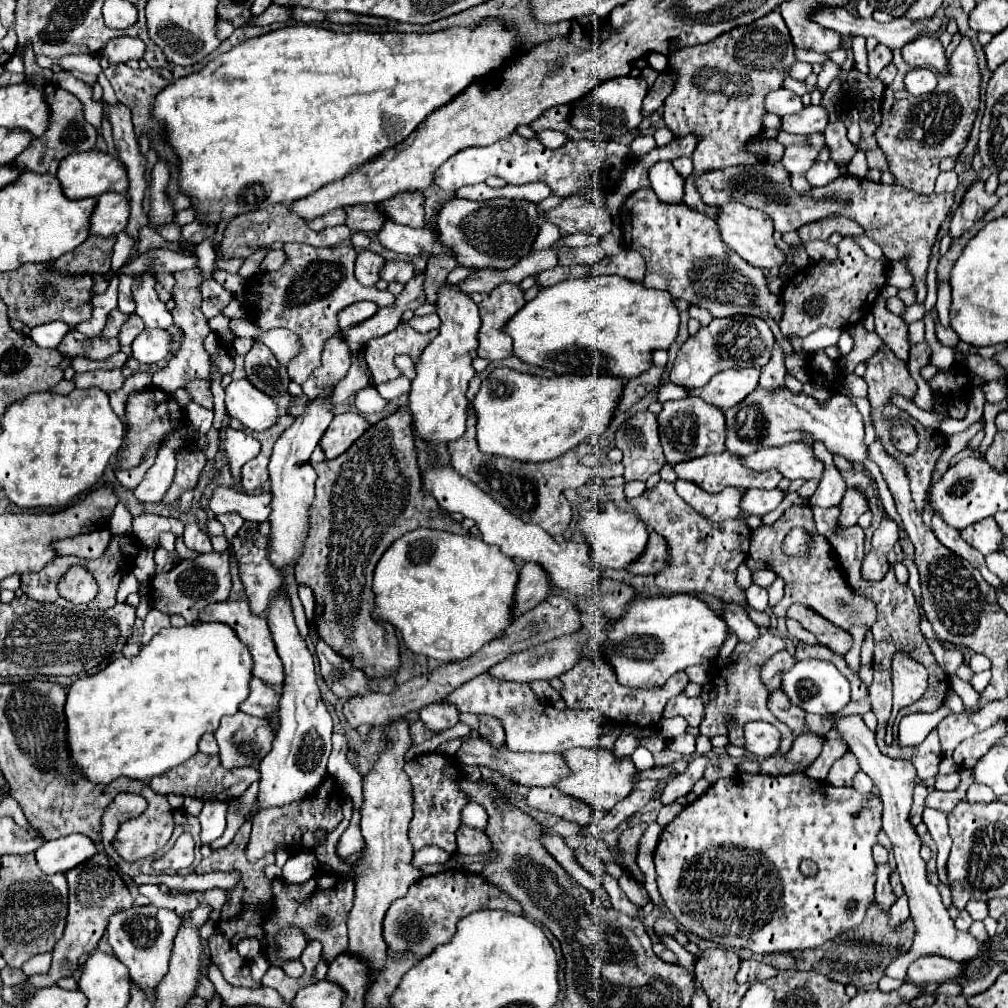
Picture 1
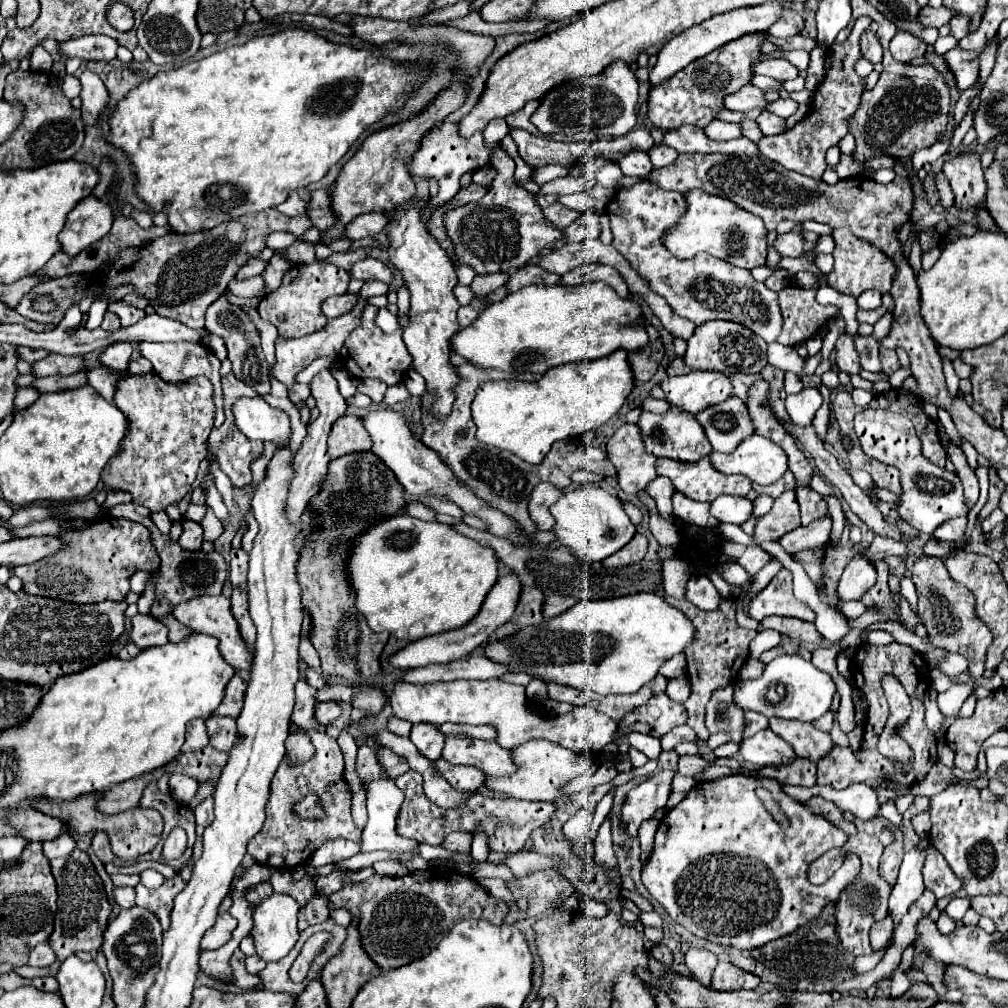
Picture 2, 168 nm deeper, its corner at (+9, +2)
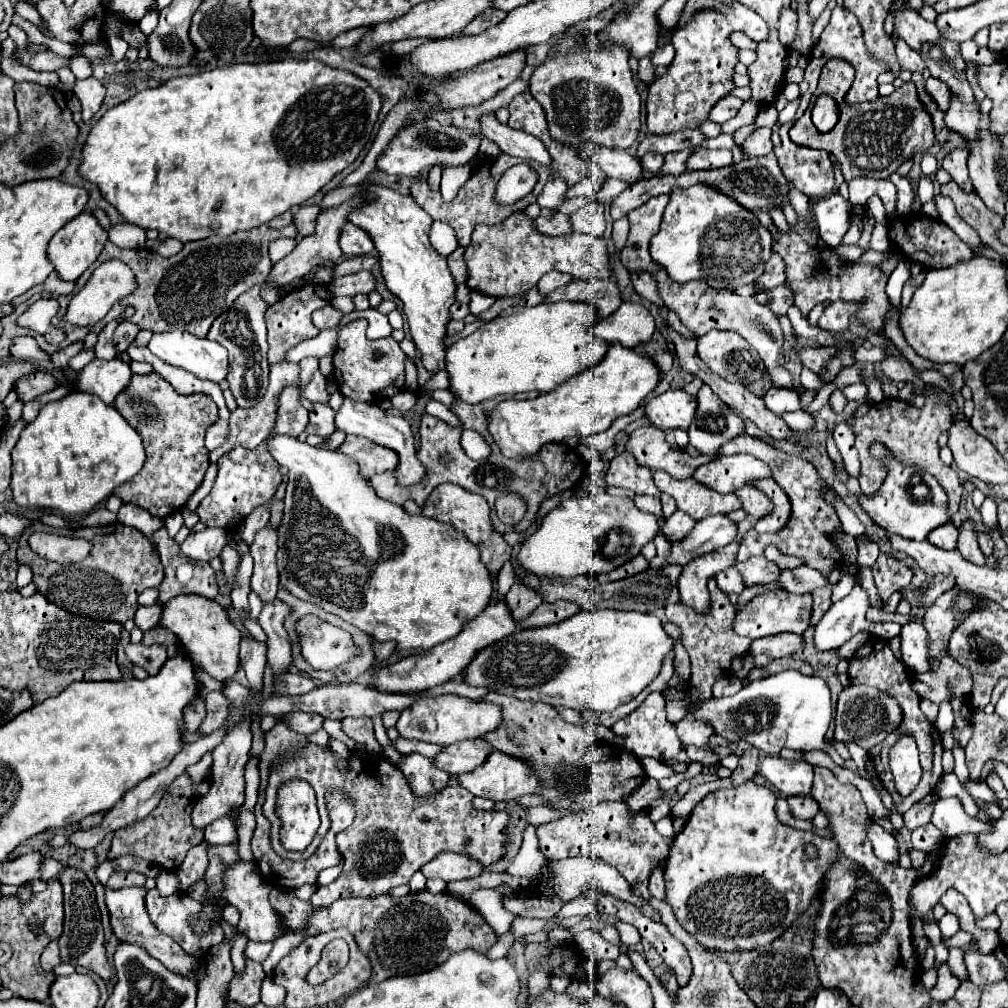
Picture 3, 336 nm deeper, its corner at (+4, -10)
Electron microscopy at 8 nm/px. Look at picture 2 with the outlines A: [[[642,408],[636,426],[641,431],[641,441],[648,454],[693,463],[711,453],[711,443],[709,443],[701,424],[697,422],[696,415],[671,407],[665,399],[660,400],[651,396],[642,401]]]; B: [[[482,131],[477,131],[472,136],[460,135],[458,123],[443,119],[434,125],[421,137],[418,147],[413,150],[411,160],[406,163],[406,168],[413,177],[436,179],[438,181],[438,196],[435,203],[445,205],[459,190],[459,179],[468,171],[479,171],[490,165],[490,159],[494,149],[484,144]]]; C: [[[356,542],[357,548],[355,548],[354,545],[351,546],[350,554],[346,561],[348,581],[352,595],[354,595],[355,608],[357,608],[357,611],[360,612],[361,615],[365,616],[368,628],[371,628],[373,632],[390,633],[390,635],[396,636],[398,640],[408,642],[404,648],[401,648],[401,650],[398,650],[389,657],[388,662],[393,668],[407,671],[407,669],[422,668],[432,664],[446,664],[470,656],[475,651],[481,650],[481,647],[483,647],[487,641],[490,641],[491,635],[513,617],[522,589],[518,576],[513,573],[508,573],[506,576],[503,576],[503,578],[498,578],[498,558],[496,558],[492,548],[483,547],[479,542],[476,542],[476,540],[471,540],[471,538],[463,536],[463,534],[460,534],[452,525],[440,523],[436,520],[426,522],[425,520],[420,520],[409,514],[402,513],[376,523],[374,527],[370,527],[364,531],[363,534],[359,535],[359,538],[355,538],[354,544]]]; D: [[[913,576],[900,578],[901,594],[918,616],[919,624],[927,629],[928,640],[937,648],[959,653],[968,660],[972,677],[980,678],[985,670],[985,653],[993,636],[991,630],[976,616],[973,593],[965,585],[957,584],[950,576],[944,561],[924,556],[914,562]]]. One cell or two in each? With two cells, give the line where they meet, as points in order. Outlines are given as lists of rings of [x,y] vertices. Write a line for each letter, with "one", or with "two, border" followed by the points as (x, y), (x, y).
A: two, border (671, 408), (662, 413), (642, 410)
B: one
C: two, border (498, 578), (486, 593), (478, 611), (467, 623), (408, 643)
D: two, border (912, 578), (917, 596), (917, 610), (923, 623)

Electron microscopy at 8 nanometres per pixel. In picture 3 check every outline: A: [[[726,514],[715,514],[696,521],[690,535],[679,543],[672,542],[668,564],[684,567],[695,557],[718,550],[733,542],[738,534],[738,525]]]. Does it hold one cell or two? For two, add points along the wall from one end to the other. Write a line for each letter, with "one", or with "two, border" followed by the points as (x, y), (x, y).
A: one

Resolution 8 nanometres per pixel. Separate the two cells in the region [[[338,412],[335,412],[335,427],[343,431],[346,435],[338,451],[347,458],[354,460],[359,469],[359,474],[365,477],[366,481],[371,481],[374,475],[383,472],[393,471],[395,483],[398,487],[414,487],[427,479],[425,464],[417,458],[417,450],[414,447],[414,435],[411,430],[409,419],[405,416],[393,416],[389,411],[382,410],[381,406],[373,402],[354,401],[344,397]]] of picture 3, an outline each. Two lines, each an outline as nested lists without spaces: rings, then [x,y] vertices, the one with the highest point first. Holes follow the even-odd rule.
[[[345,397],[343,401],[338,412],[335,412],[335,427],[347,435],[363,437],[373,444],[379,444],[383,448],[394,451],[398,457],[398,464],[393,473],[398,487],[414,487],[427,479],[425,464],[417,458],[417,450],[414,447],[415,438],[406,415],[393,416],[373,402],[354,401]]]
[[[346,435],[338,451],[354,460],[359,474],[369,482],[374,475],[394,471],[398,464],[398,457],[394,451],[383,448],[379,444],[373,444],[360,436]]]

